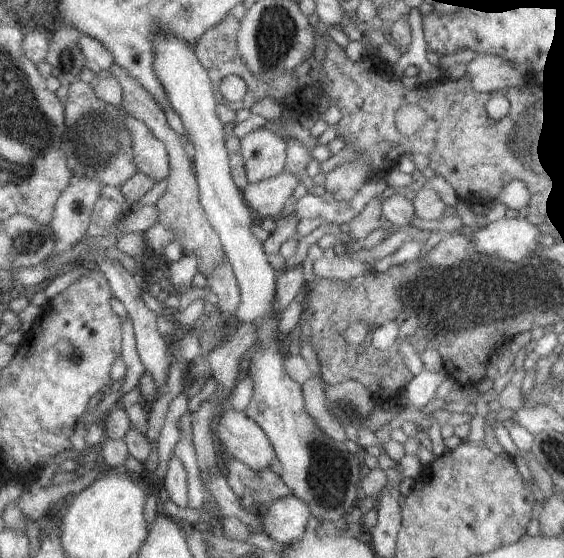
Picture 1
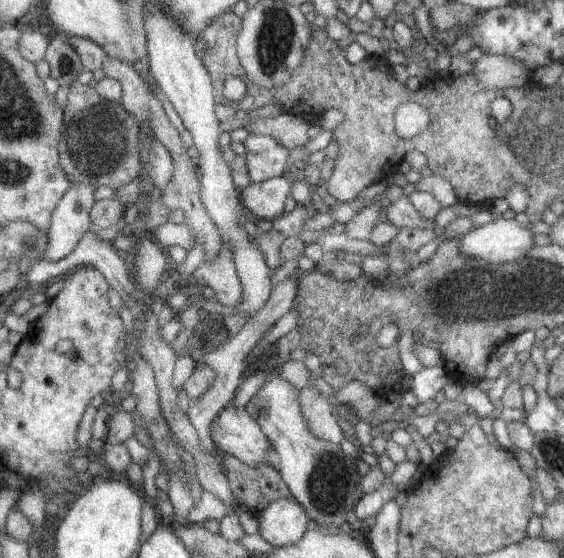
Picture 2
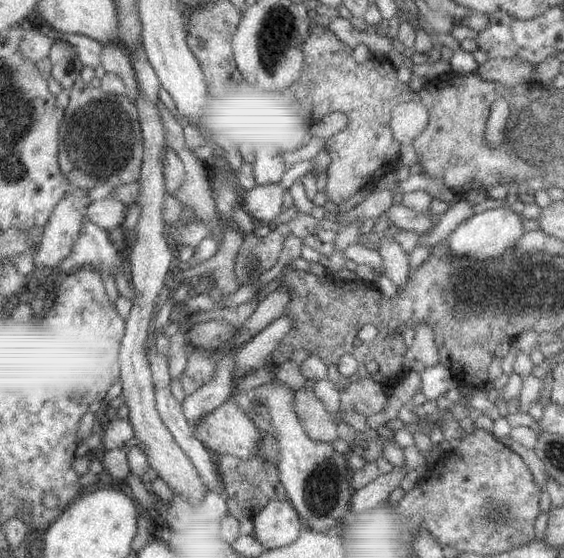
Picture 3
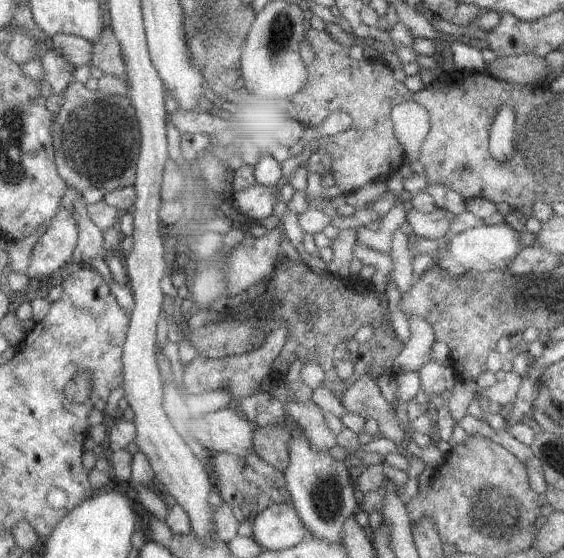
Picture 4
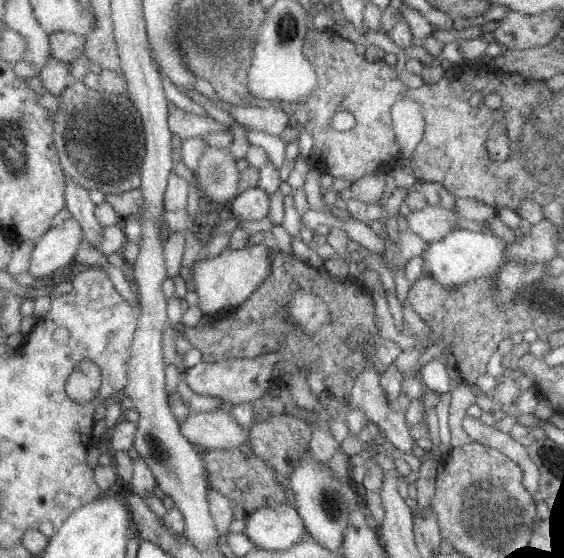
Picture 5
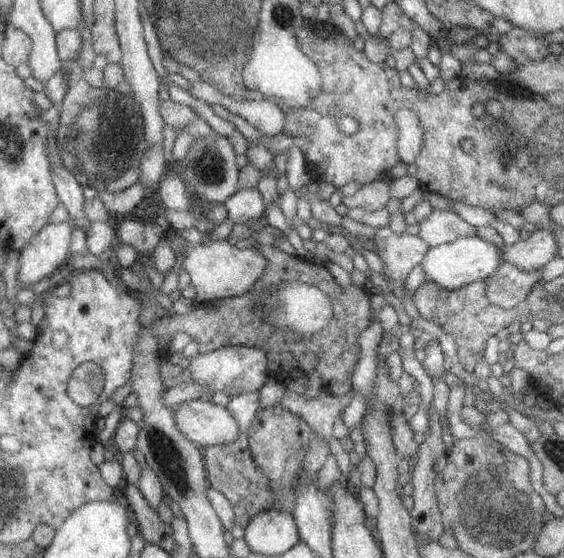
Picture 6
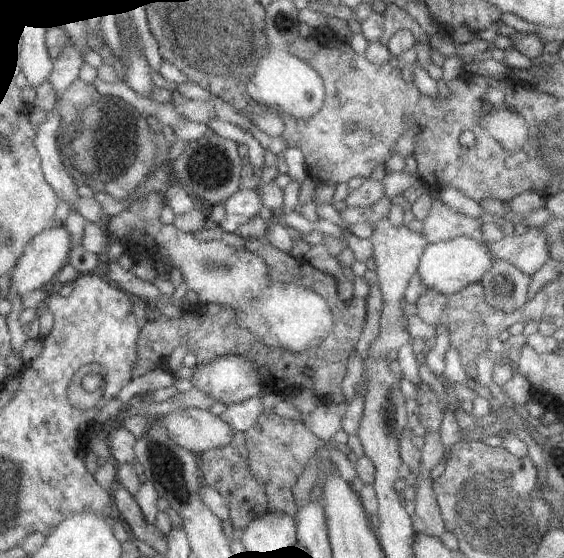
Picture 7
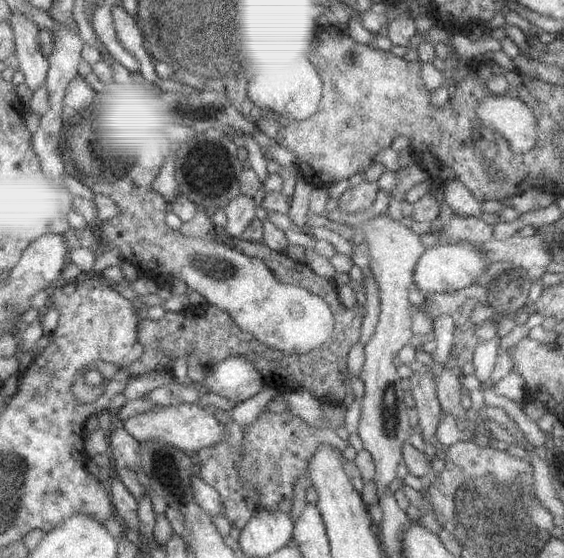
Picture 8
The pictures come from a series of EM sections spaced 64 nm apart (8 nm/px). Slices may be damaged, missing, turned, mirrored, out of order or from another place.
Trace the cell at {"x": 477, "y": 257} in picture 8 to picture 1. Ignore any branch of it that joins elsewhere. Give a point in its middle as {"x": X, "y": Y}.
{"x": 510, "y": 239}

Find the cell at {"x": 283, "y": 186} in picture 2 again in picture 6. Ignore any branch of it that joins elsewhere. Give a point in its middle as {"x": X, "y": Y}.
{"x": 246, "y": 206}

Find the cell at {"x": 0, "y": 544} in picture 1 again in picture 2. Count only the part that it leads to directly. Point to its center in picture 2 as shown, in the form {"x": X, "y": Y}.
{"x": 16, "y": 553}

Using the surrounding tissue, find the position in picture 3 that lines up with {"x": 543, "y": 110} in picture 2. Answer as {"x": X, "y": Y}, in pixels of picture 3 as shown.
{"x": 538, "y": 107}

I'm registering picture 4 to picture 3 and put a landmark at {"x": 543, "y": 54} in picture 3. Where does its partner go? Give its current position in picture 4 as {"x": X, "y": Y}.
{"x": 548, "y": 51}

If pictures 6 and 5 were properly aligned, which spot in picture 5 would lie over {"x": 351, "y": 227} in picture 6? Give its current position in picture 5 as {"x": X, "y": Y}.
{"x": 348, "y": 220}

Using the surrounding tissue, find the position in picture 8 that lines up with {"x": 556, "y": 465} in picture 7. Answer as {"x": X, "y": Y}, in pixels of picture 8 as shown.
{"x": 554, "y": 470}

